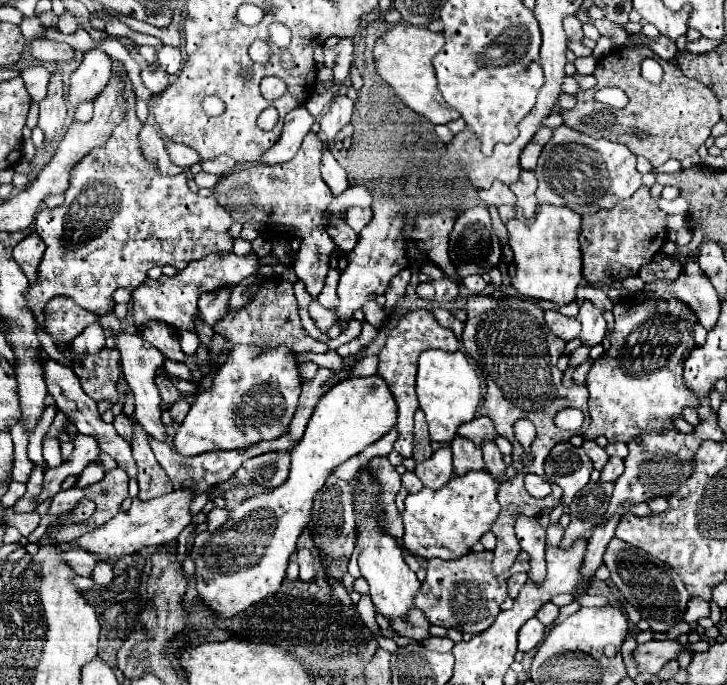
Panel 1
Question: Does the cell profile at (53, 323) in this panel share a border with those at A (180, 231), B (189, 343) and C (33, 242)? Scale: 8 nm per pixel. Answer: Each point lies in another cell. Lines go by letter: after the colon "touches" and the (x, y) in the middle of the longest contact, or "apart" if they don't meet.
A: touches (69, 298)
B: apart
C: apart

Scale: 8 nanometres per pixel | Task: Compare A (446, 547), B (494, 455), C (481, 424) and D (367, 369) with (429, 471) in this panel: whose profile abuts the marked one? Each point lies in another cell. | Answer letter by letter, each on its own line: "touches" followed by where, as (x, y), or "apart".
A: touches (439, 487)
B: apart
C: apart
D: apart

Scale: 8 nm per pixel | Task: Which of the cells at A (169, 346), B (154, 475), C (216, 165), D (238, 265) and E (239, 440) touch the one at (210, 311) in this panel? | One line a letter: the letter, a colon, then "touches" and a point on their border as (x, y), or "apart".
A: apart
B: apart
C: apart
D: touches (209, 291)
E: apart

